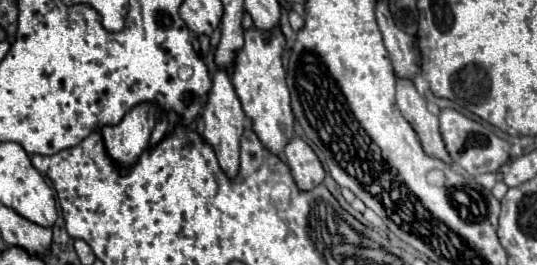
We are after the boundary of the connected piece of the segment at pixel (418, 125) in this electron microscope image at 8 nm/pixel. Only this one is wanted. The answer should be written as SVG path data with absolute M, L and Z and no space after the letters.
M396 78L396 104L398 104L402 116L418 132L418 138L424 146L424 152L430 156L436 156L448 164L450 156L446 152L444 140L438 130L438 116L428 112L426 100L424 100L424 96L418 94L412 80Z

